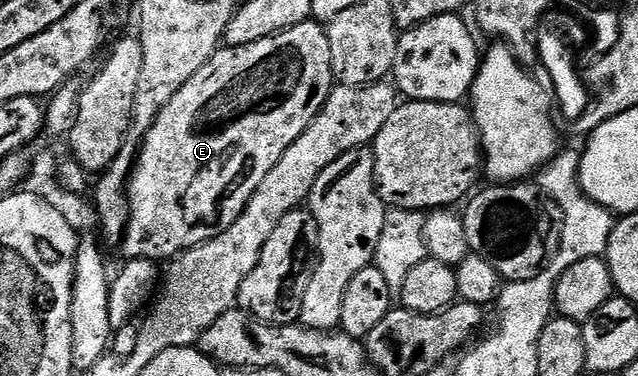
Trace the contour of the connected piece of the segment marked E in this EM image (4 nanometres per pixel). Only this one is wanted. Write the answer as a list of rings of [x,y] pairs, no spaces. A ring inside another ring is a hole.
[[[307,21],[295,27],[289,27],[287,31],[281,31],[272,37],[264,37],[264,41],[252,41],[252,45],[223,46],[218,50],[206,62],[204,69],[200,69],[200,73],[196,73],[196,77],[192,77],[192,81],[188,81],[188,85],[184,85],[184,89],[180,89],[180,93],[176,93],[176,97],[172,97],[172,101],[168,101],[168,105],[164,105],[160,117],[156,117],[152,129],[142,140],[134,170],[130,172],[128,188],[130,220],[126,226],[126,235],[120,244],[120,251],[126,254],[125,258],[127,260],[161,261],[160,259],[166,259],[165,261],[170,261],[181,255],[183,251],[212,241],[212,237],[224,233],[224,229],[228,229],[232,225],[232,221],[236,221],[236,217],[240,217],[240,213],[244,213],[248,201],[256,193],[256,189],[260,189],[260,181],[264,181],[264,177],[268,177],[268,173],[272,173],[272,169],[281,161],[284,152],[297,141],[300,133],[304,133],[304,129],[308,129],[314,116],[322,112],[322,106],[328,101],[330,92],[334,90],[335,86],[336,80],[333,73],[332,52],[329,48],[327,28],[318,21]]]

